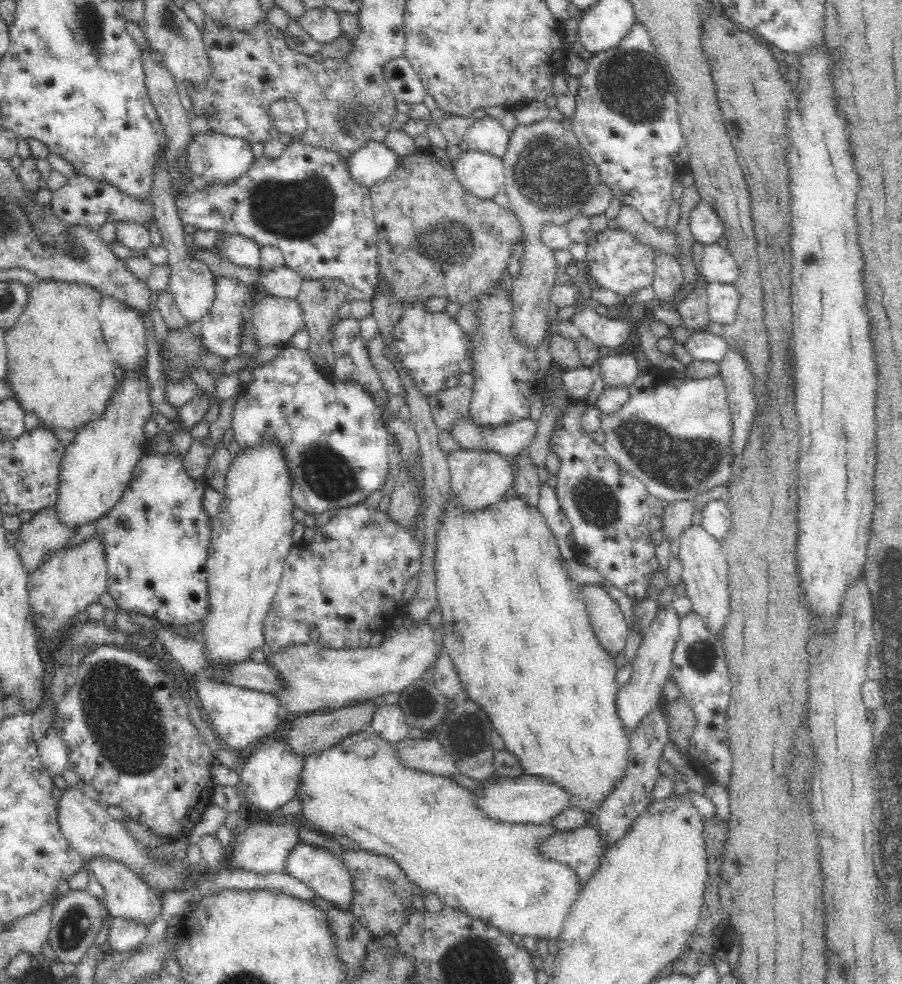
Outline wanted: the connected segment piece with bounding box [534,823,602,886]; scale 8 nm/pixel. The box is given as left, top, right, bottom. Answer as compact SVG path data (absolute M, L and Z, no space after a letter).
M591 823L572 830L546 834L546 838L538 838L534 850L542 859L550 859L570 867L580 886L589 882L602 857L600 837Z

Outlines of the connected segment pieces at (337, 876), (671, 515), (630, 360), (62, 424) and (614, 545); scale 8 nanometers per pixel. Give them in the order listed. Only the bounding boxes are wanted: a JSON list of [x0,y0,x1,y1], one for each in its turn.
[[286,843,354,910],[659,500,693,542],[599,349,639,385],[5,277,118,430],[549,399,655,607]]

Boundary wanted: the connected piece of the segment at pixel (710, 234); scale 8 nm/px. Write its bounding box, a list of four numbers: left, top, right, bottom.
[688,200,723,245]

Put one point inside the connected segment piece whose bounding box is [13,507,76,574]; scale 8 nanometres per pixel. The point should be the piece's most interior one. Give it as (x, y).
(44, 533)

